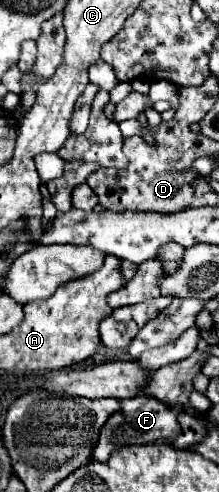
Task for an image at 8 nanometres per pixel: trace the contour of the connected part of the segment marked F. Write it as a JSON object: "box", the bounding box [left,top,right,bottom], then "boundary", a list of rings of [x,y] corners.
{"box":[92,395,184,461],"boundary":[[[138,395],[138,399],[124,399],[122,403],[122,411],[116,411],[108,421],[106,427],[102,427],[102,437],[98,439],[98,449],[94,451],[94,459],[92,461],[106,461],[110,457],[110,453],[122,445],[130,445],[130,443],[152,443],[152,441],[160,441],[160,439],[176,439],[180,435],[180,423],[178,423],[178,415],[184,413],[182,405],[174,403],[164,403],[158,401],[154,397],[148,395]]]}

